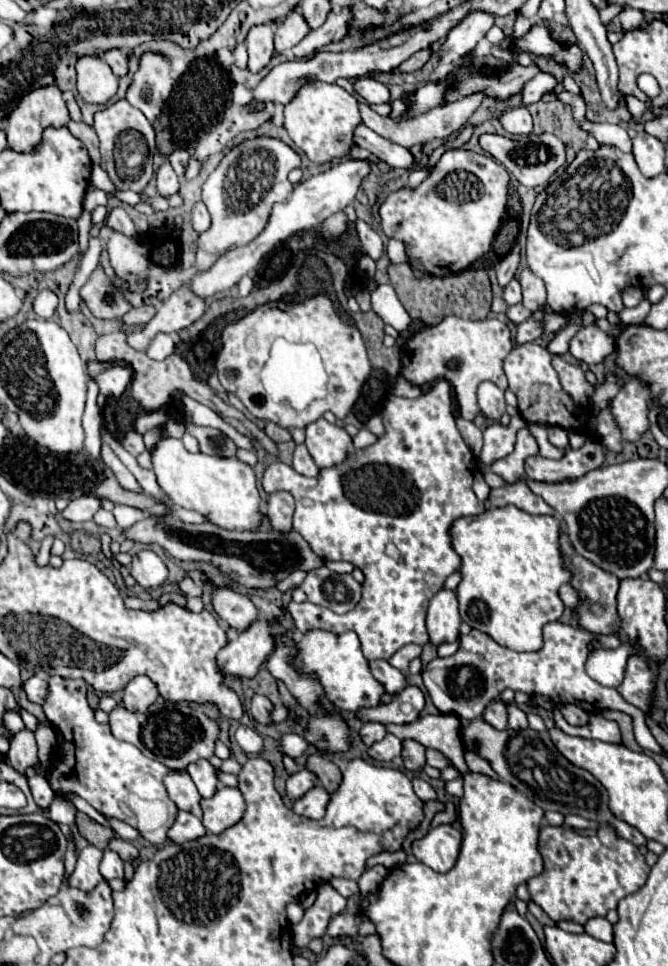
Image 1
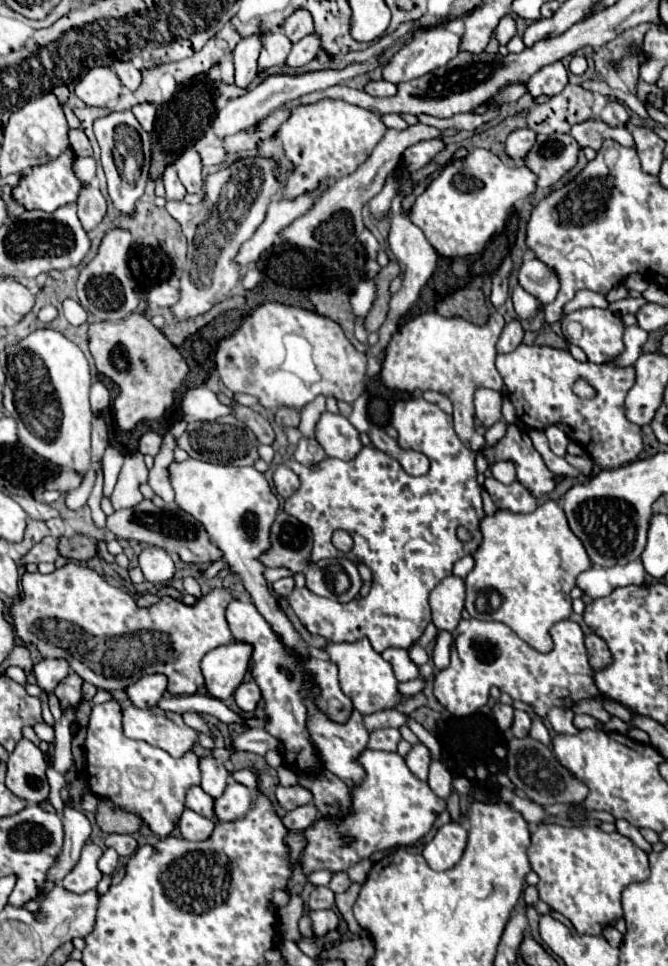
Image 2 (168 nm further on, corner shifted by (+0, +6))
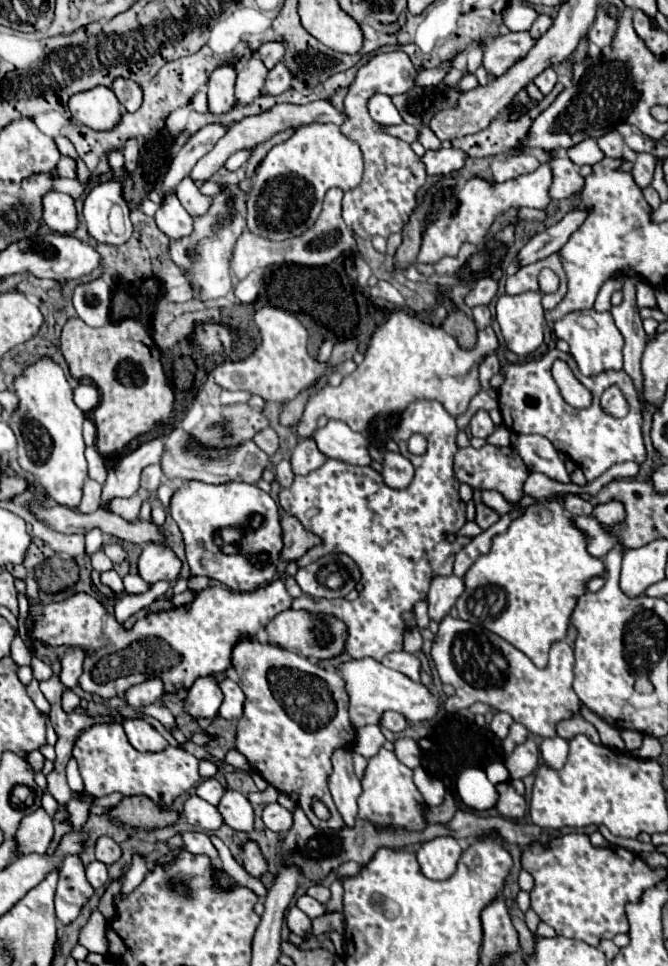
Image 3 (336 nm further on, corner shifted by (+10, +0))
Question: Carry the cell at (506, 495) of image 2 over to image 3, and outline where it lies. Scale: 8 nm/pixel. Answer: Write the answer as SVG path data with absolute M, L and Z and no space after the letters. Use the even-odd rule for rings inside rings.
M482 503L476 507L476 523L478 523L480 529L492 527L498 519L500 519L500 515L494 513L494 511L490 511L488 507L482 507Z

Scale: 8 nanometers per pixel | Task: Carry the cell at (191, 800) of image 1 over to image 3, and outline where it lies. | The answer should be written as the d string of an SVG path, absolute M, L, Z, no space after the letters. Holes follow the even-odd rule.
M194 795L186 801L184 817L192 827L202 829L202 831L216 831L224 825L224 819L222 819L220 811L214 805L200 799L198 795Z

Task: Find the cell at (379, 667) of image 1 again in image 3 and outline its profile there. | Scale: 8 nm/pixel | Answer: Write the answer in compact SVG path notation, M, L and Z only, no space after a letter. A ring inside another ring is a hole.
M398 651L398 653L390 653L382 659L382 663L390 669L402 671L404 675L410 675L410 679L420 681L420 661L416 655L410 655L406 651Z

